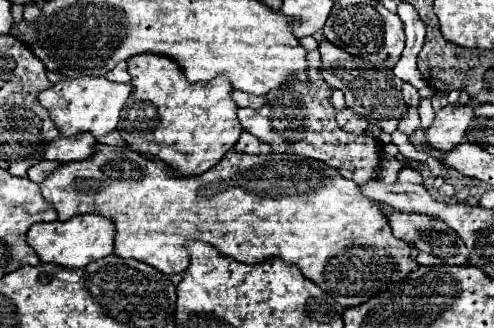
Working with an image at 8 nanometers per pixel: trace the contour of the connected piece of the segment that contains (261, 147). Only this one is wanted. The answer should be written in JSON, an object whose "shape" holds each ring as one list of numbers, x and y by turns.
{"shape":[[242,132,236,146,234,146,238,152,244,152,244,154,270,154,272,148,268,142,262,142,258,140,256,136,248,134,248,132]]}

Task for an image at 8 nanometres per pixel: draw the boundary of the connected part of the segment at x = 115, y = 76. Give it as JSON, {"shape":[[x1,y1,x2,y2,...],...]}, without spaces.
{"shape":[[120,62,120,66,116,66,114,70,110,70,106,74,106,78,112,80,112,82,130,82,130,74,126,70,126,62]]}

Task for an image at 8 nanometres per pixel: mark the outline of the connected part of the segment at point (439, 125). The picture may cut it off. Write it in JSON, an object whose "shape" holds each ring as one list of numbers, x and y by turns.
{"shape":[[470,100,468,106,448,104,440,112,436,112,432,126,424,132,424,144,430,146,432,150,450,152,454,146,464,142,466,128,476,118,474,116,476,106,478,106,478,102]]}

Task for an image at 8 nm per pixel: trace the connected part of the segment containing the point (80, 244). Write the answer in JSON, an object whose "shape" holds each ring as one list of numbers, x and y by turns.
{"shape":[[86,214,70,218,68,222,44,222,34,224,28,230,26,242,34,248,38,258,46,264,58,264,62,268,82,268,88,262,94,262,98,258,104,258,112,254,112,242,114,242,114,226,110,218,100,218,98,214]]}

